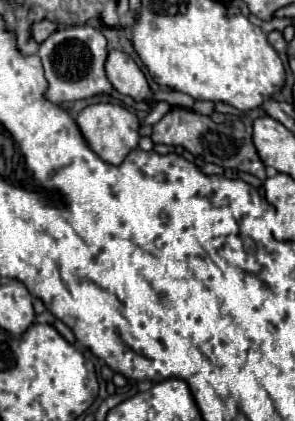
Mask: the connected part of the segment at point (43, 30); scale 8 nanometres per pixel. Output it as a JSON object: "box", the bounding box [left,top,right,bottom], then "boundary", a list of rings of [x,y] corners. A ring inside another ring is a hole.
{"box":[31,21,57,43],"boundary":[[[39,21],[31,27],[31,35],[37,43],[45,41],[53,31],[57,31],[57,23],[53,23],[53,21]]]}

